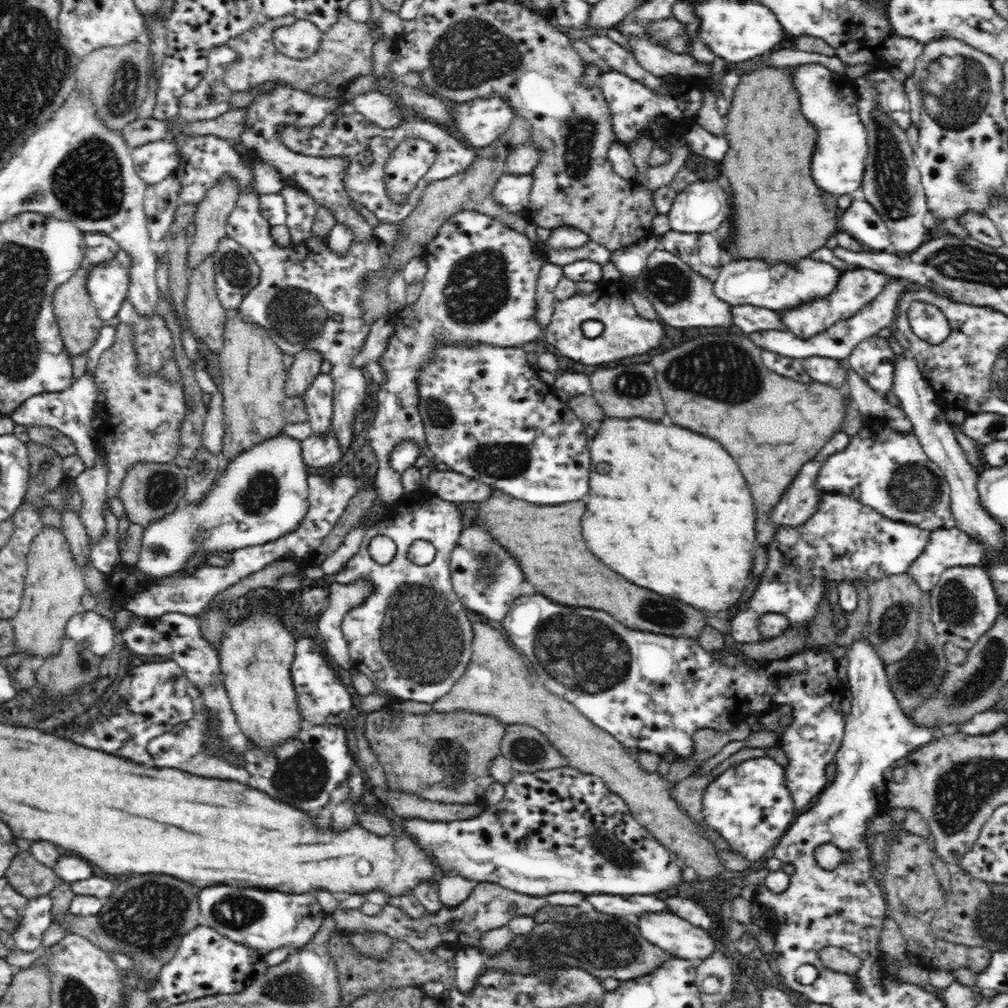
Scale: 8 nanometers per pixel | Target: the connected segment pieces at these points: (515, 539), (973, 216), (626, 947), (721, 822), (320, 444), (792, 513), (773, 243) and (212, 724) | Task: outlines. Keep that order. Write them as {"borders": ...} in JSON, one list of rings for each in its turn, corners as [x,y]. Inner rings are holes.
{"borders":[[[[498,489],[492,492],[492,496],[482,501],[478,508],[478,518],[486,520],[492,534],[520,560],[522,570],[526,574],[526,582],[536,586],[540,594],[552,598],[554,602],[568,604],[568,606],[586,606],[586,608],[606,610],[622,624],[628,624],[628,628],[664,633],[672,637],[687,635],[691,637],[691,640],[698,641],[706,625],[705,615],[710,615],[710,613],[705,613],[672,597],[638,588],[630,584],[628,580],[624,580],[622,576],[618,576],[616,572],[612,572],[600,560],[596,560],[596,556],[588,552],[588,546],[584,544],[584,538],[582,538],[582,528],[580,528],[582,514],[584,514],[584,502],[570,502],[570,504],[560,504],[560,506],[534,506],[534,504],[526,504],[525,500],[512,500],[512,495],[506,495],[504,491]]],[[[966,212],[962,218],[956,218],[954,223],[958,228],[966,230],[966,235],[973,240],[986,244],[992,248],[1002,248],[1005,246],[998,228],[986,216],[979,212]]],[[[586,907],[586,911],[569,921],[536,923],[530,932],[514,934],[514,940],[506,950],[502,950],[502,954],[484,957],[485,970],[504,968],[524,973],[566,965],[586,969],[602,981],[615,978],[620,982],[650,974],[668,958],[674,958],[670,952],[649,943],[638,931],[637,922],[607,915],[590,907]]],[[[767,756],[745,760],[716,776],[704,789],[702,802],[705,822],[726,840],[734,840],[734,846],[740,848],[750,862],[758,860],[762,854],[770,855],[771,850],[781,840],[782,834],[794,821],[794,801],[787,786],[787,774],[780,765]]],[[[331,429],[322,435],[310,435],[302,442],[303,463],[307,464],[310,470],[322,470],[328,466],[334,466],[342,454],[333,438]]],[[[840,430],[833,434],[824,447],[806,462],[797,473],[796,478],[789,484],[780,501],[770,511],[769,520],[777,525],[801,525],[808,520],[819,508],[823,495],[820,487],[816,486],[817,473],[827,458],[848,446],[850,436]]],[[[772,68],[740,78],[725,120],[724,135],[730,144],[720,164],[722,177],[732,192],[736,192],[736,220],[740,220],[740,226],[734,226],[733,240],[736,242],[733,242],[732,250],[724,253],[725,249],[721,249],[723,259],[720,267],[726,264],[726,260],[758,258],[772,262],[772,265],[781,263],[788,269],[794,269],[802,258],[810,258],[812,252],[827,247],[828,239],[838,231],[836,198],[816,188],[810,178],[810,156],[814,152],[814,140],[818,140],[818,131],[815,127],[812,130],[812,126],[802,118],[796,92],[790,88],[784,70]]],[[[167,612],[160,616],[132,617],[123,629],[122,636],[127,646],[127,653],[132,652],[140,656],[166,656],[174,661],[188,677],[191,684],[195,684],[204,692],[205,707],[196,713],[193,720],[178,724],[171,732],[158,736],[149,742],[149,756],[156,766],[192,772],[205,778],[232,778],[242,784],[248,782],[251,776],[245,768],[243,747],[247,736],[236,723],[236,716],[232,713],[230,701],[223,685],[218,651],[210,645],[210,641],[203,636],[197,618],[179,612]],[[215,745],[238,755],[239,763],[232,763],[222,756],[215,756]]]]}

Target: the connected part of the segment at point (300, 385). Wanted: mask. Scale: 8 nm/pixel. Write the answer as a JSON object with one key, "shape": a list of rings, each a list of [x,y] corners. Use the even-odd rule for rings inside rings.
{"shape":[[[304,350],[294,356],[293,364],[287,370],[284,392],[287,398],[303,397],[310,385],[320,374],[322,358],[319,354]]]}

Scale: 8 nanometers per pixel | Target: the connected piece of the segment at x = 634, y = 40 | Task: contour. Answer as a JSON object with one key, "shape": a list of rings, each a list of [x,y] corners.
{"shape":[[[621,26],[617,28],[618,33],[626,38],[629,51],[642,65],[642,68],[657,77],[666,75],[695,76],[709,78],[714,70],[712,63],[698,61],[689,54],[674,54],[661,46],[658,46],[651,39],[636,37],[627,34]]]}

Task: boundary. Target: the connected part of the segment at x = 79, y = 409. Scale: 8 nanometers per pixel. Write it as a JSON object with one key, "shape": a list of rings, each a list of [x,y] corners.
{"shape":[[[86,373],[82,379],[74,381],[70,388],[62,392],[36,394],[23,402],[10,417],[16,424],[23,424],[26,427],[45,426],[61,432],[75,446],[75,454],[81,458],[86,467],[89,467],[95,461],[95,434],[98,429],[94,418],[97,395],[100,392],[94,380],[95,377],[90,377]]]}

